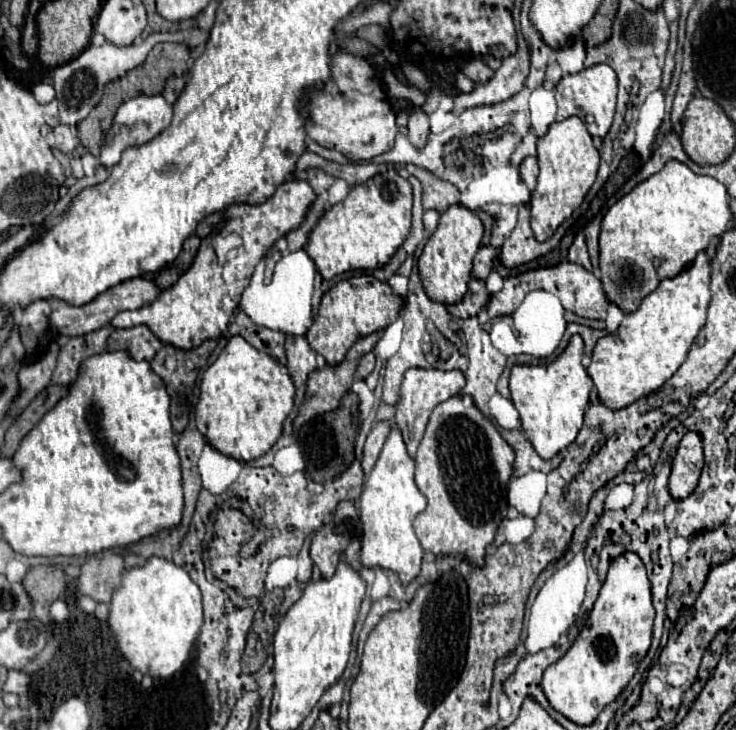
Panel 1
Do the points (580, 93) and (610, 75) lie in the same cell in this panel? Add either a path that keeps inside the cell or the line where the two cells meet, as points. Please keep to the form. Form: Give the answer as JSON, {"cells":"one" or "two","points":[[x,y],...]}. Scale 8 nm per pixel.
{"cells":"one","points":[[580,96],[595,101]]}

